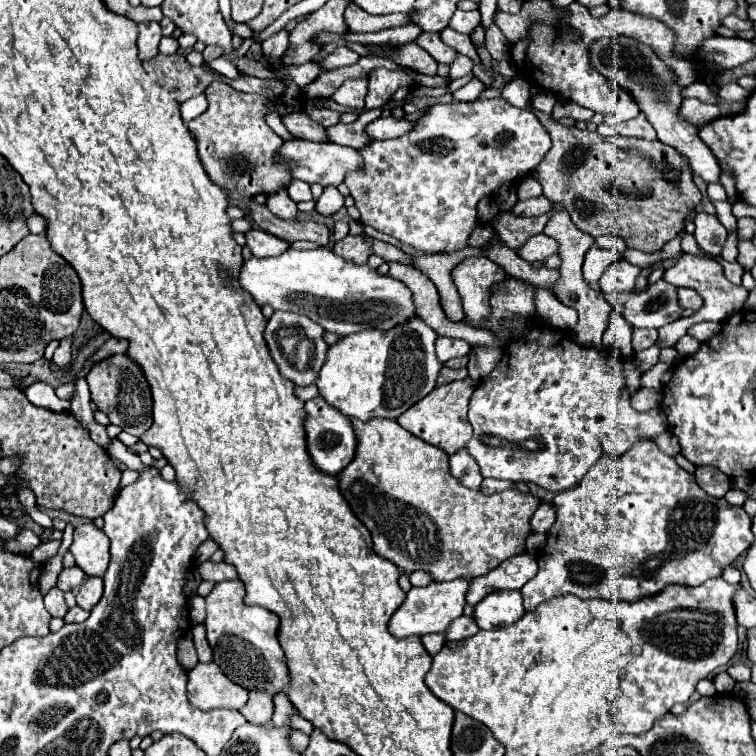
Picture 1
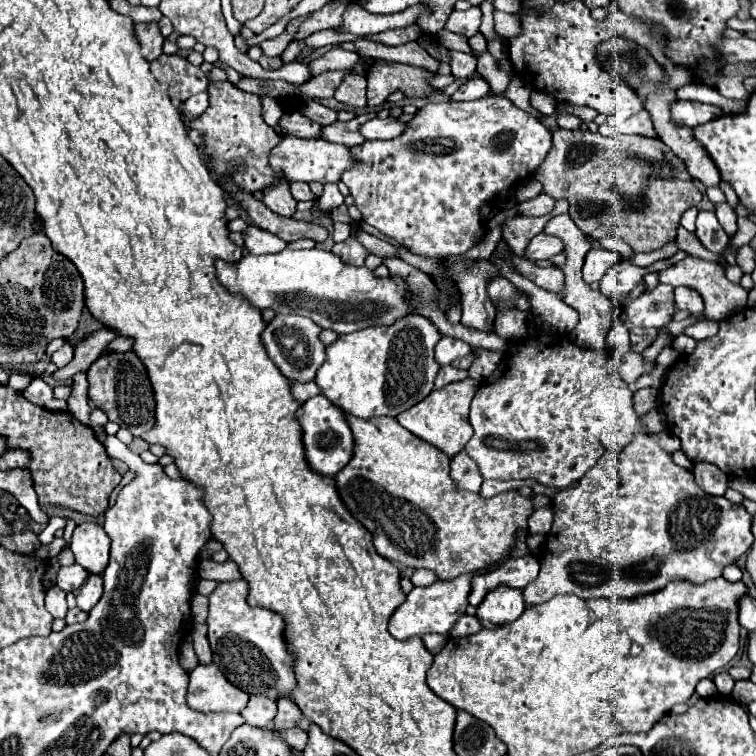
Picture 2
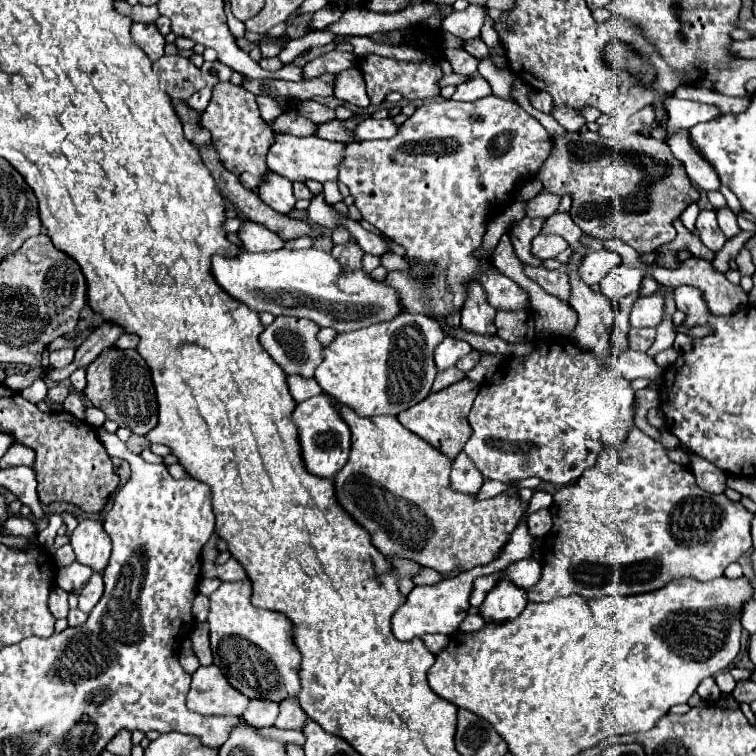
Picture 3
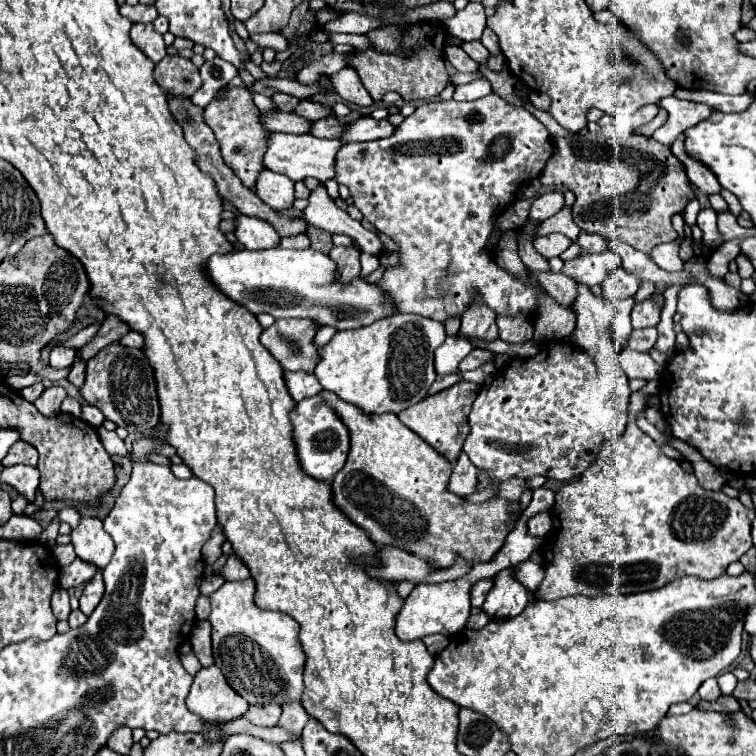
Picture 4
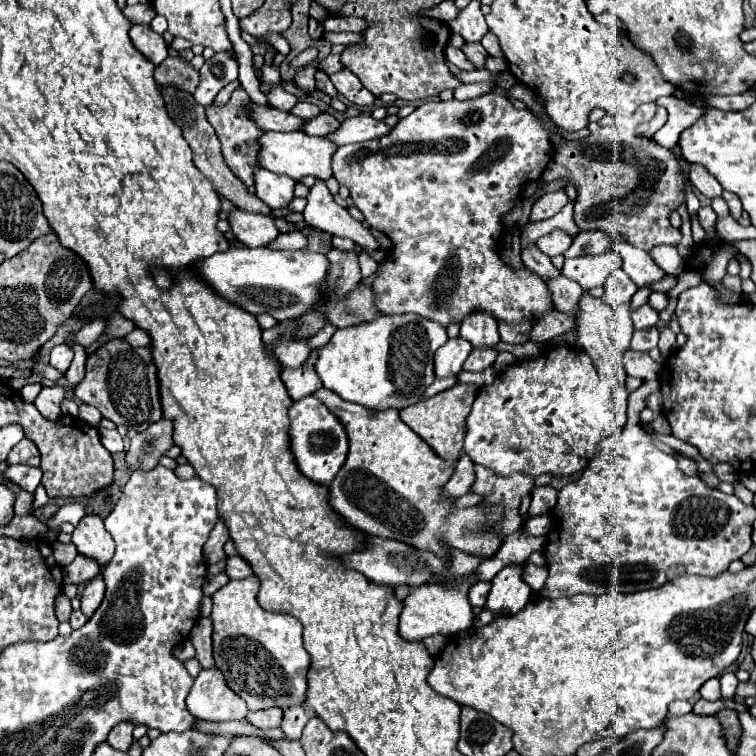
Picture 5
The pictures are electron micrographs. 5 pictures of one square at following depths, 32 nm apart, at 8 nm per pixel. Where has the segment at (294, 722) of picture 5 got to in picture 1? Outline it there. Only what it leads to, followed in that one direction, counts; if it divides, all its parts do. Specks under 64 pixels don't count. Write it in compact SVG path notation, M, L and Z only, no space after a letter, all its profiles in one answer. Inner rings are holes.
M280 694L280 696L274 696L274 726L292 726L292 714L298 714L296 708L292 708L290 700L286 694Z

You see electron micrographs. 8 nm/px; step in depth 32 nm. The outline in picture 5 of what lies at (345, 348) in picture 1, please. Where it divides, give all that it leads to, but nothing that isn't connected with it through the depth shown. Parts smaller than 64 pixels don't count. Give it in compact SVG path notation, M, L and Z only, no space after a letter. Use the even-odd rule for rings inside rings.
M416 314L378 316L372 322L360 322L338 328L330 342L320 350L316 372L324 388L336 392L348 402L364 408L406 408L416 404L432 384L434 352L448 340L446 328Z

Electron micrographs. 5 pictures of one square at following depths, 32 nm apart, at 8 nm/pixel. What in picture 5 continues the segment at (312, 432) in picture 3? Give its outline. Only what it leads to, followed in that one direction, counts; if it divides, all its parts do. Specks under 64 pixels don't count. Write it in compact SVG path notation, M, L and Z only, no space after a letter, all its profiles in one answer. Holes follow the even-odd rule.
M304 396L290 406L290 428L288 428L290 452L296 460L298 470L316 484L328 486L338 470L346 462L348 438L340 420L314 396Z

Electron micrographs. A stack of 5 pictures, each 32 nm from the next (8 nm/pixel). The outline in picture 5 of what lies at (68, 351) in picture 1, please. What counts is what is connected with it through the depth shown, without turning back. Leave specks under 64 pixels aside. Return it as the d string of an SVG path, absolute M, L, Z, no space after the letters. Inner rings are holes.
M58 344L50 352L50 366L58 368L60 372L66 372L72 364L72 358L74 358L74 352L70 350L70 346L68 344Z

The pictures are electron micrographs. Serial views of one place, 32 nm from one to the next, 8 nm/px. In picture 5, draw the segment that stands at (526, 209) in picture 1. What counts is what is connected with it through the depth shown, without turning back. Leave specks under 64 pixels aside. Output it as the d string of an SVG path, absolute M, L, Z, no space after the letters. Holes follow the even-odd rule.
M562 188L556 192L546 192L544 196L540 196L540 202L538 200L534 202L529 220L531 222L546 220L546 218L554 216L556 212L560 212L566 204L568 204L568 196Z

